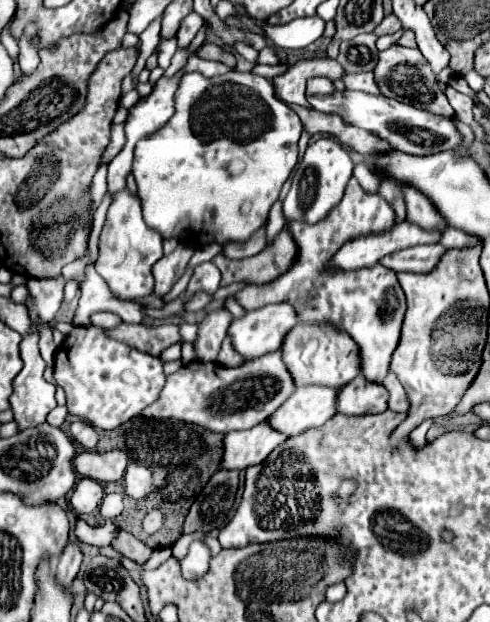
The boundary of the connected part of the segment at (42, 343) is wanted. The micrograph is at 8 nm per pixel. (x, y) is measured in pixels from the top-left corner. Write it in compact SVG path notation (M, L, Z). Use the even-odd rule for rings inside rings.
M42 323L38 327L38 333L40 333L40 341L38 341L40 355L48 365L52 365L54 363L54 353L56 353L56 345L52 341L52 327L48 323Z

